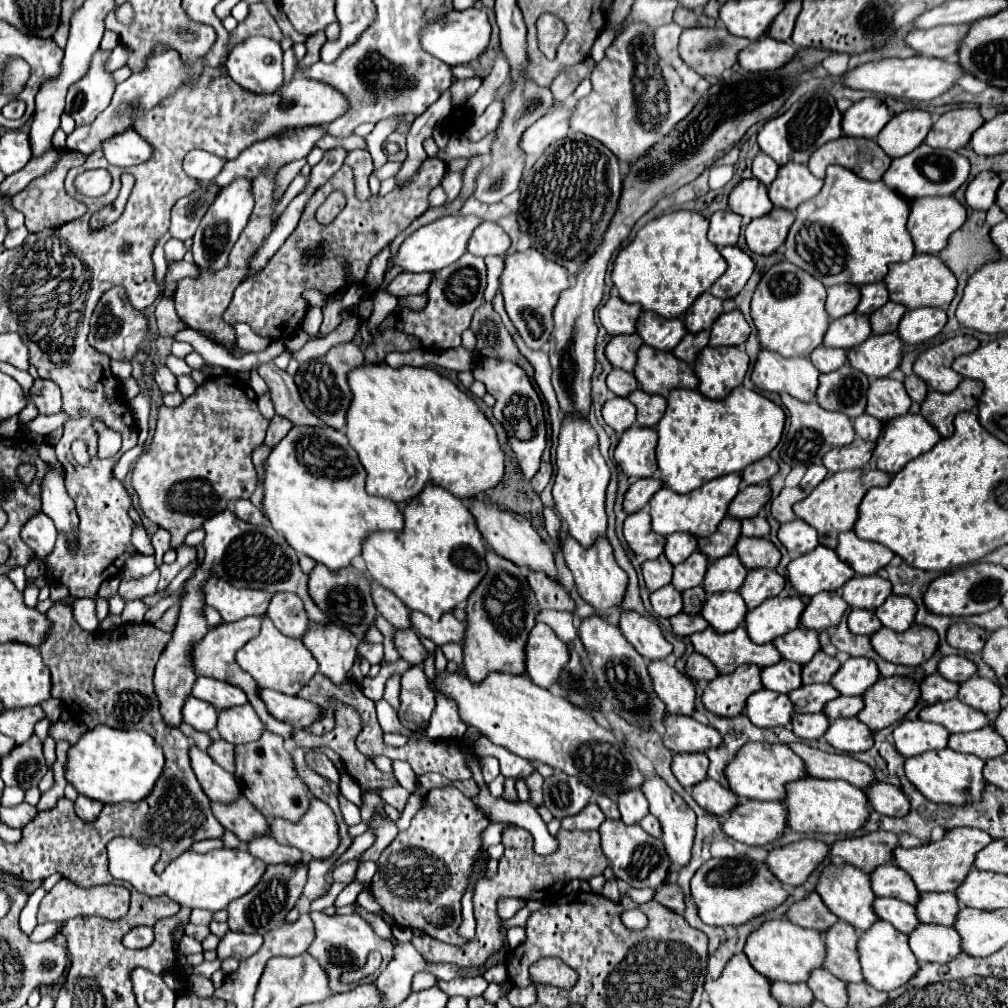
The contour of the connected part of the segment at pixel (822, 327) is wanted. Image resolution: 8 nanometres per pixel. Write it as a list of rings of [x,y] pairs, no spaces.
[[[788,260],[774,264],[760,280],[752,296],[752,322],[758,328],[762,348],[782,356],[810,356],[822,344],[830,316],[824,308],[826,288],[820,280],[800,270]]]

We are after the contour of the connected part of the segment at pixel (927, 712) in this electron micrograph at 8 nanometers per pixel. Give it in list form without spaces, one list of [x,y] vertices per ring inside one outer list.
[[[958,698],[948,700],[948,702],[926,706],[920,712],[920,718],[926,720],[926,722],[942,724],[944,728],[950,730],[950,734],[956,734],[956,732],[972,732],[972,730],[980,730],[980,728],[992,724],[992,720],[988,716],[980,714],[972,706],[960,702]]]

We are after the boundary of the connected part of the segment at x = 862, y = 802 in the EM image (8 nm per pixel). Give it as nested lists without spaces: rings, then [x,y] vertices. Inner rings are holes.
[[[806,778],[804,782],[792,782],[788,786],[788,828],[794,832],[816,834],[856,834],[870,818],[870,802],[864,790],[840,780]]]

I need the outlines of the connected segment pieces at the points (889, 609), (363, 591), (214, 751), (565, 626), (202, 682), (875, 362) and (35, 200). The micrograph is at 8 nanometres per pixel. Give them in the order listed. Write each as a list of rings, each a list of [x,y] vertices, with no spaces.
[[[888,596],[888,600],[876,610],[876,616],[880,622],[894,630],[894,632],[904,632],[914,624],[914,614],[916,614],[916,604],[912,598],[906,596]]]
[[[316,564],[310,574],[308,590],[316,606],[330,618],[330,622],[334,622],[340,628],[350,630],[356,638],[364,638],[366,630],[374,626],[378,610],[372,600],[372,582],[364,572],[356,570],[354,566],[348,566],[348,570],[332,572],[326,566]]]
[[[214,738],[214,742],[208,748],[208,754],[224,770],[228,770],[230,774],[234,774],[234,746],[232,744],[228,744],[224,738]]]
[[[546,610],[536,616],[538,622],[546,622],[556,636],[562,642],[572,642],[576,638],[576,626],[574,626],[574,616],[570,612],[556,612],[556,610]]]
[[[198,676],[196,686],[192,688],[192,696],[210,702],[218,712],[248,704],[246,694],[236,690],[236,686],[224,686],[224,682],[216,682],[214,678],[208,676]]]
[[[896,332],[870,336],[860,346],[848,350],[848,360],[866,376],[886,378],[902,362],[902,340]]]
[[[66,152],[62,154],[58,166],[44,174],[44,178],[36,178],[36,182],[30,182],[20,194],[16,194],[10,202],[16,210],[20,210],[24,216],[26,216],[26,228],[30,232],[40,232],[44,228],[52,228],[52,226],[62,226],[70,220],[76,220],[80,218],[84,212],[86,212],[86,206],[84,202],[80,200],[74,200],[72,196],[68,196],[66,188],[64,188],[64,178],[66,178],[66,172],[72,168],[72,166],[82,166],[84,164],[84,156],[80,152]]]

